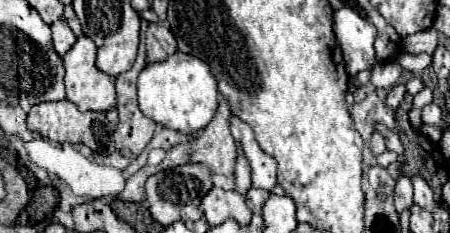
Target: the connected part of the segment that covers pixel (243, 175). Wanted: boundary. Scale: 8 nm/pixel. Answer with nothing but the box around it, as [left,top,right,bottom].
[235,149,251,195]

